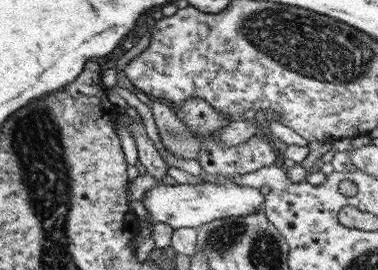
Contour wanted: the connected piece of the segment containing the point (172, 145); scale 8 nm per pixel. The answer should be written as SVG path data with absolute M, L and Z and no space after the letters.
M155 100L151 111L164 148L178 158L196 160L200 152L198 137L188 129L188 125L178 121L171 104Z

